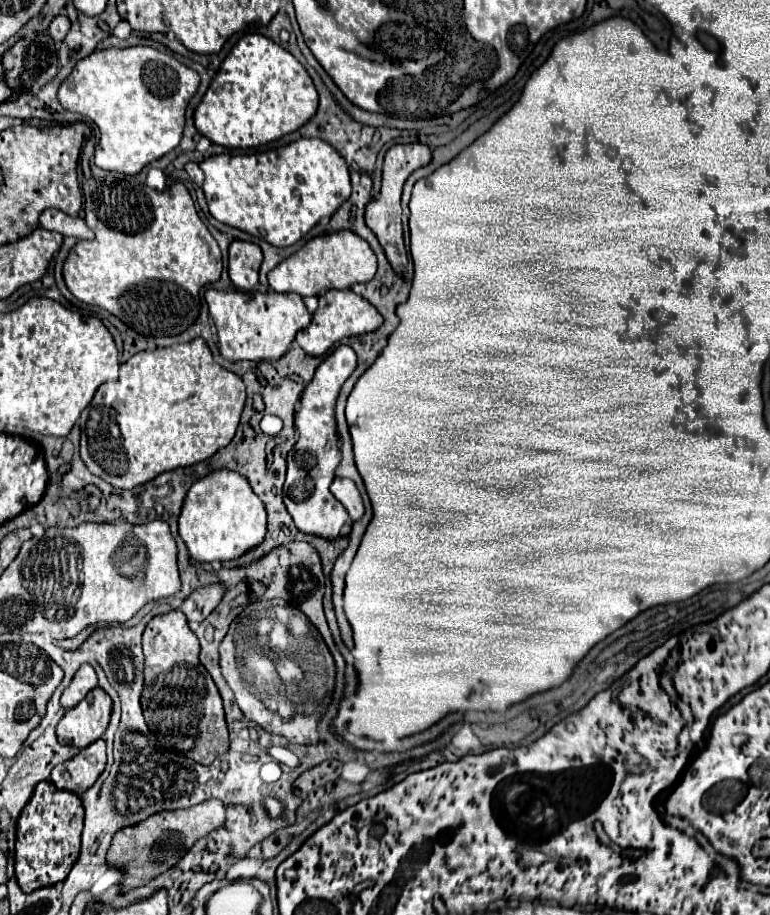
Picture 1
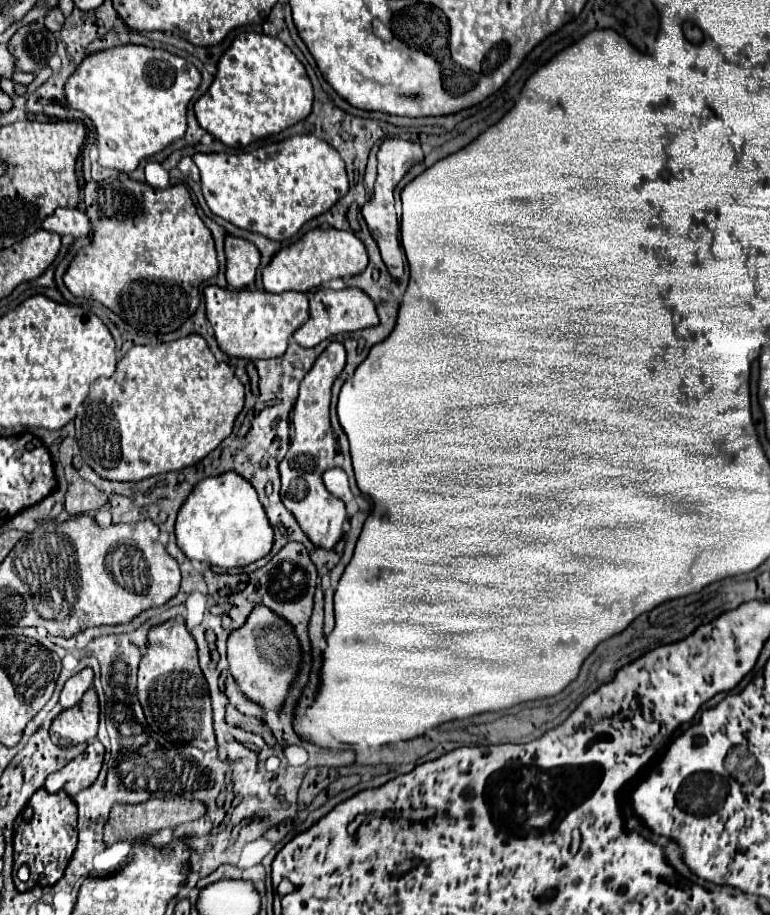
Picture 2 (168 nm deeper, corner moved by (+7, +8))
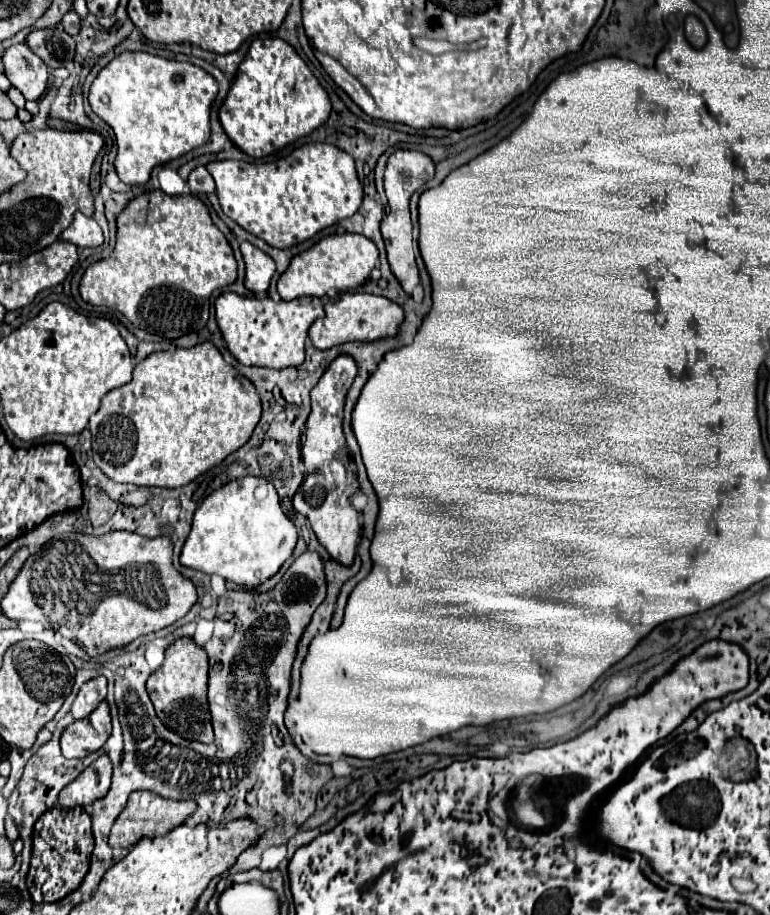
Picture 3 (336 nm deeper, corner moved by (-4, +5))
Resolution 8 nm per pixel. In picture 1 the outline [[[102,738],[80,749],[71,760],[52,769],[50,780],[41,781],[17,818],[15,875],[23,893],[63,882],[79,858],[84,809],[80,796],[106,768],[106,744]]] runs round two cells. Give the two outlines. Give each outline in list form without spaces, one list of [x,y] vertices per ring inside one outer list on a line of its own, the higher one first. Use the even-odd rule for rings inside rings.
[[[102,738],[80,749],[71,760],[60,762],[52,769],[50,780],[58,789],[81,796],[106,768],[106,744]]]
[[[51,780],[41,781],[33,790],[31,799],[24,805],[17,818],[15,843],[15,875],[23,893],[31,893],[46,885],[63,882],[79,858],[84,809],[80,796],[65,789],[58,789]]]

